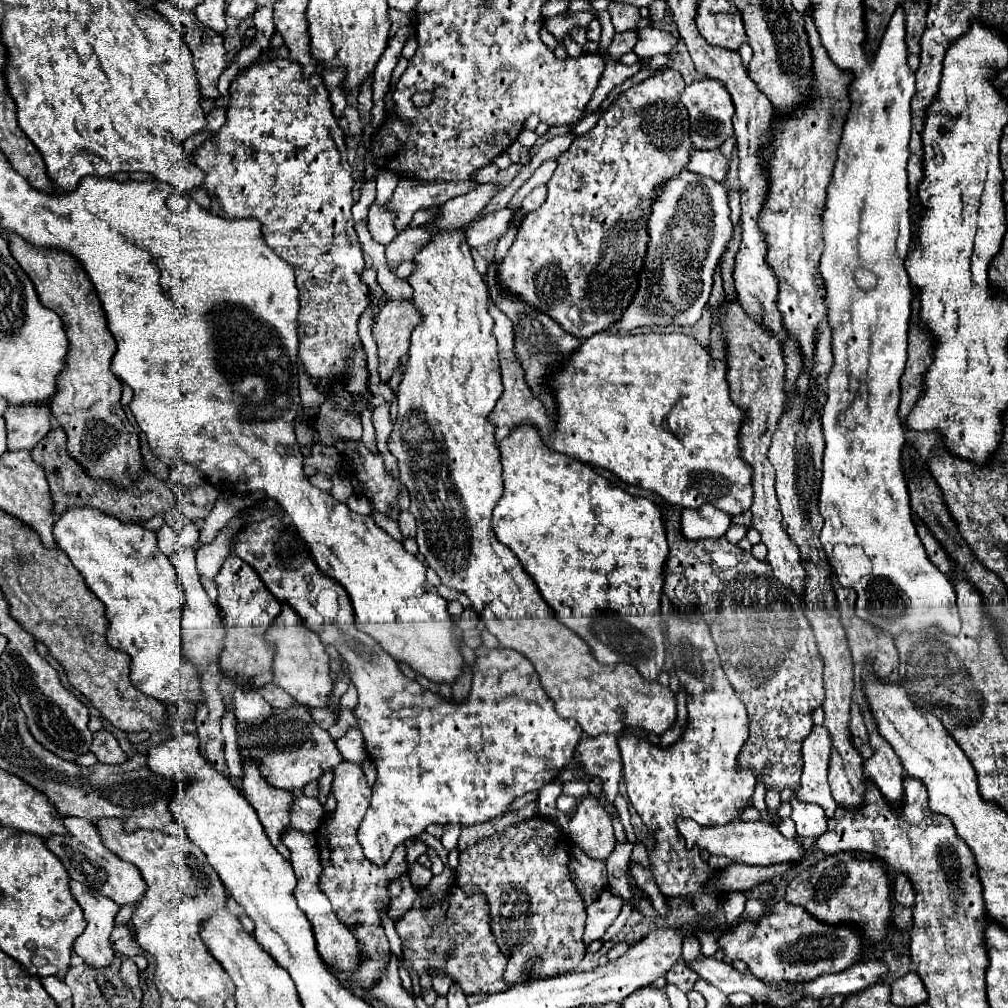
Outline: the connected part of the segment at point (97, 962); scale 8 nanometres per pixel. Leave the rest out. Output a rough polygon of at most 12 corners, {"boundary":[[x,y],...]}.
{"boundary":[[75,879],[87,921],[73,949],[91,967],[115,959],[109,945],[119,905]]}

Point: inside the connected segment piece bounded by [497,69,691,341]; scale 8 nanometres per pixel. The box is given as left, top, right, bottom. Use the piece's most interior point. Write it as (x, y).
(576, 258)

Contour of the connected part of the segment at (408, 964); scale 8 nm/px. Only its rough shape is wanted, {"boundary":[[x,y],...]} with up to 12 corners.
{"boundary":[[451,885],[395,921],[403,969],[509,989],[483,893]]}

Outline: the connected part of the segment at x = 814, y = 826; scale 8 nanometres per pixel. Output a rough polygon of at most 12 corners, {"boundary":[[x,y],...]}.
{"boundary":[[791,799],[799,837],[817,839],[827,831],[825,811]]}

